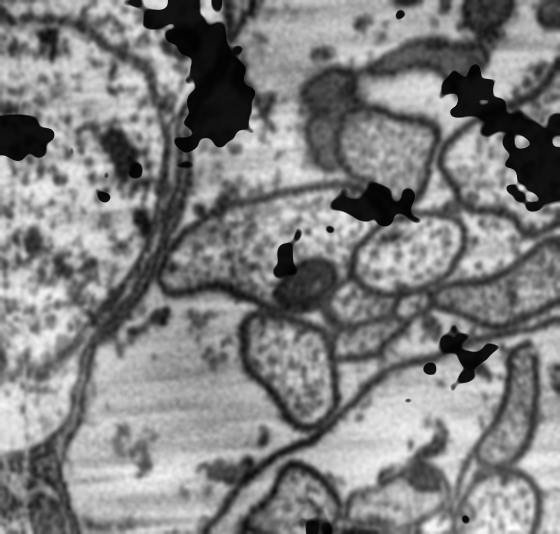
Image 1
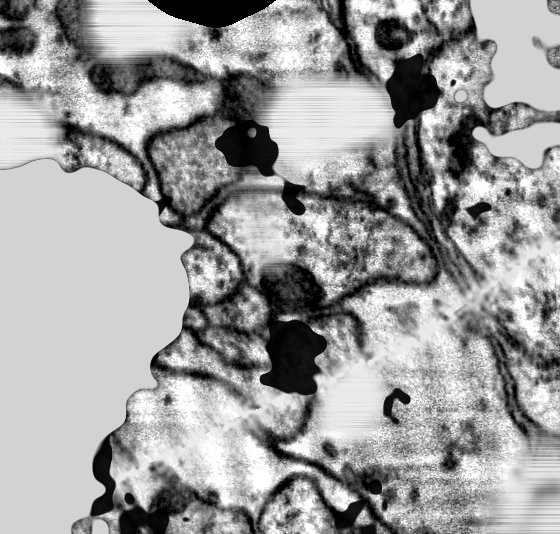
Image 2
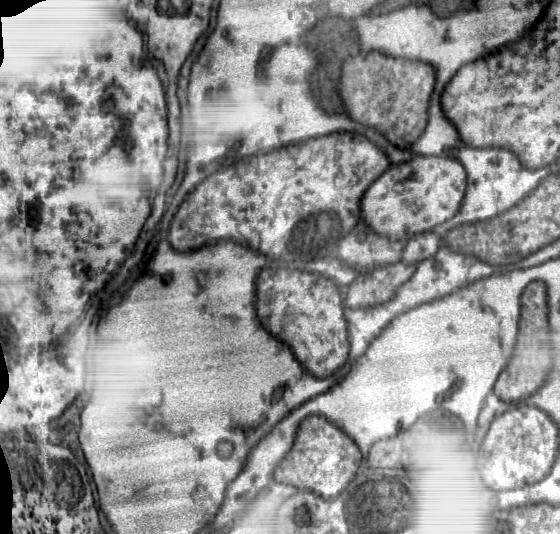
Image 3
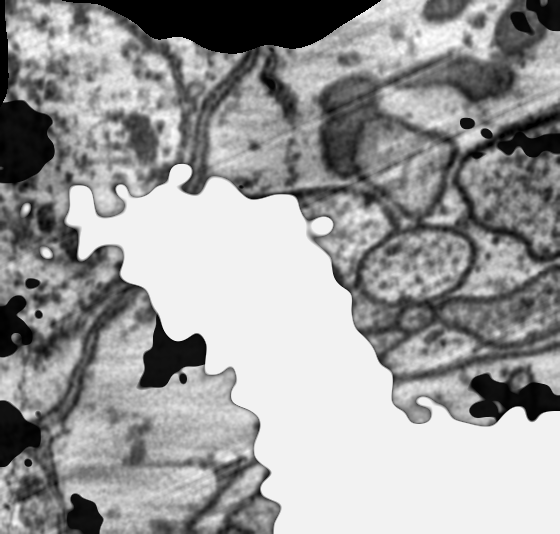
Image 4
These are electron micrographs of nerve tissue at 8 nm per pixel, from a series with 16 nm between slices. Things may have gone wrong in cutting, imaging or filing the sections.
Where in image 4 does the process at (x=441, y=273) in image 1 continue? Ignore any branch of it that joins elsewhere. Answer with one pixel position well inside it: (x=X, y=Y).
(x=411, y=269)

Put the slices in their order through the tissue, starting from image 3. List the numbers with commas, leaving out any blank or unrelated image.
3, 2, 1, 4

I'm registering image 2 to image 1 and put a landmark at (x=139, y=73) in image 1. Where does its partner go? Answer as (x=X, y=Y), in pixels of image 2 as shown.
(x=439, y=61)

